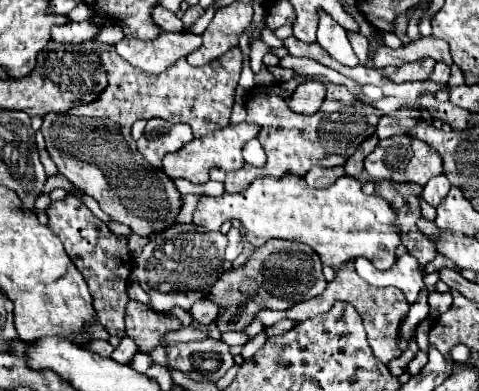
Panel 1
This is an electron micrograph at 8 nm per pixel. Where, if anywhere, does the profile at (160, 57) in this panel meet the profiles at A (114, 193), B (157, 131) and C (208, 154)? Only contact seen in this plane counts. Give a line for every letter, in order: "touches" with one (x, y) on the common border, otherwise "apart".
A: touches (142, 69)
B: apart
C: apart

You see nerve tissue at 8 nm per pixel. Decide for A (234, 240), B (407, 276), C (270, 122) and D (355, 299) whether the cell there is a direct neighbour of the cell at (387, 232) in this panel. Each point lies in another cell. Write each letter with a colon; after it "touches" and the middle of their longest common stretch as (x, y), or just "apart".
A: touches (243, 236)
B: touches (373, 264)
C: touches (264, 176)
D: touches (343, 264)

